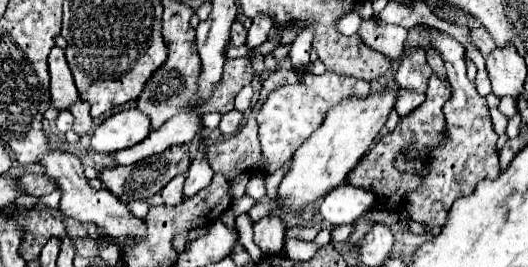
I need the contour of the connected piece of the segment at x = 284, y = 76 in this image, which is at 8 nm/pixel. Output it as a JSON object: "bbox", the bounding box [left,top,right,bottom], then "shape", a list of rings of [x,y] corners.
{"bbox":[259,70,303,102],"shape":[[[275,70],[267,76],[267,80],[263,82],[263,90],[261,90],[261,96],[259,96],[259,102],[265,100],[265,96],[269,94],[269,90],[275,90],[277,86],[281,84],[295,84],[295,82],[301,82],[303,78],[303,72],[301,70]]]}

